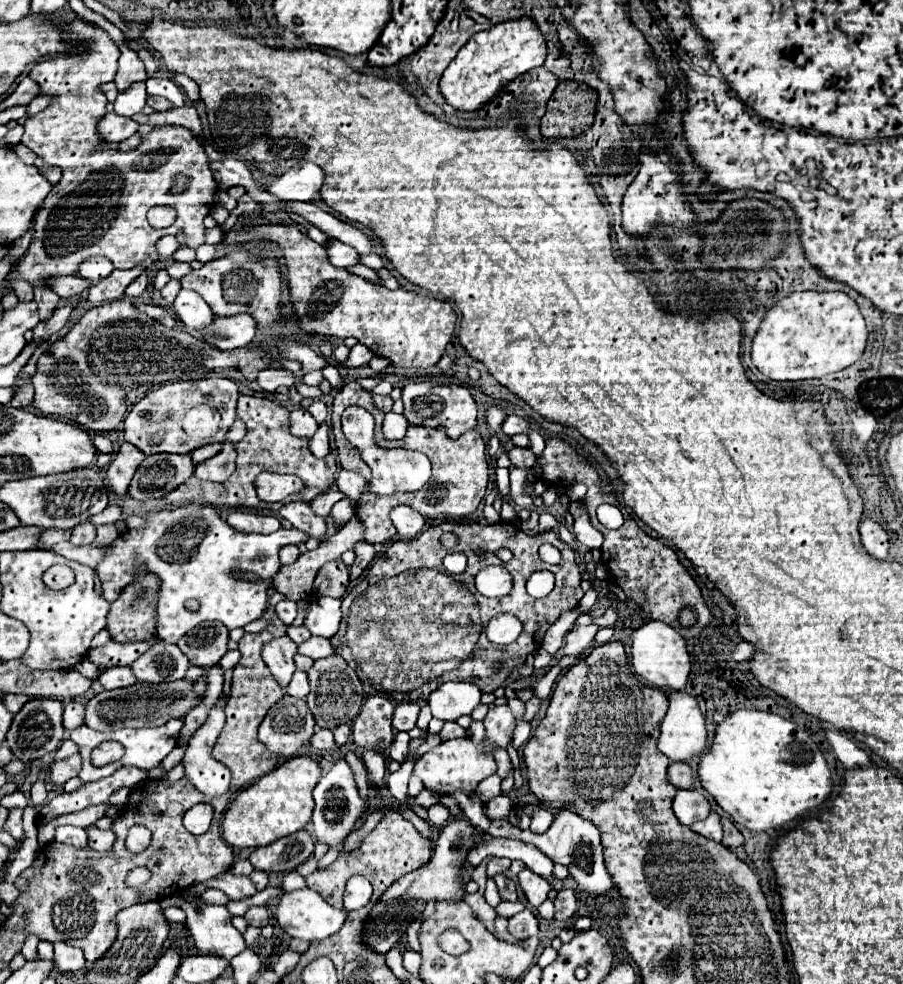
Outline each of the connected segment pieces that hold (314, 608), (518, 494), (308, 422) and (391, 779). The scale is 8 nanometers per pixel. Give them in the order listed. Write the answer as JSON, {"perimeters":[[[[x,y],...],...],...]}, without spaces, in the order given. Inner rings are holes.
{"perimeters":[[[[312,596],[305,602],[308,605],[305,626],[309,628],[309,632],[313,636],[325,636],[325,638],[335,636],[341,622],[341,600]]],[[[509,468],[511,470],[511,492],[509,492],[509,500],[521,508],[533,510],[533,500],[531,494],[527,494],[525,488],[525,478],[527,478],[527,470],[523,468]]],[[[295,408],[291,410],[291,418],[289,418],[289,430],[293,436],[299,438],[311,438],[317,432],[317,422],[313,420],[313,416],[303,410],[303,408]]],[[[411,754],[411,758],[405,764],[401,764],[401,768],[395,772],[395,776],[387,776],[385,778],[387,790],[397,800],[403,800],[403,802],[407,800],[407,782],[409,782],[411,772],[413,772],[413,754]]]]}

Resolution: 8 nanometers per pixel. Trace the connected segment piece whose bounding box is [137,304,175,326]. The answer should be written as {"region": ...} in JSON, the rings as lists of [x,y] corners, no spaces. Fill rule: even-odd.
{"region":[[[137,306],[141,312],[145,312],[145,314],[149,314],[153,320],[157,320],[157,322],[161,322],[163,326],[175,326],[175,318],[165,310],[165,308],[159,308],[159,306]]]}

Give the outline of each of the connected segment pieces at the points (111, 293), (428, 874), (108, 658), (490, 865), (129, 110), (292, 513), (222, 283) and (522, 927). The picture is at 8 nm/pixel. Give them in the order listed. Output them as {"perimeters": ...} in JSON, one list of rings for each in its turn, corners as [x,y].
{"perimeters":[[[[139,268],[135,270],[115,270],[111,276],[103,278],[95,286],[89,288],[89,300],[93,304],[109,302],[109,300],[119,300],[125,294],[125,288],[141,274]]],[[[453,818],[449,820],[447,826],[441,828],[431,860],[419,870],[413,870],[413,874],[407,874],[399,878],[397,882],[393,882],[393,886],[389,886],[383,892],[377,906],[371,908],[371,914],[367,916],[367,922],[363,924],[363,944],[365,946],[369,946],[371,950],[379,954],[387,954],[397,944],[397,940],[407,930],[407,926],[413,922],[413,918],[425,910],[425,904],[429,900],[457,902],[463,898],[465,886],[459,882],[459,876],[463,874],[467,852],[477,842],[473,830],[475,830],[473,824],[467,822],[465,818]]],[[[157,638],[149,642],[131,642],[131,644],[119,644],[119,642],[107,642],[103,646],[91,648],[87,652],[87,660],[93,662],[95,666],[111,668],[111,666],[131,666]]],[[[491,858],[487,862],[487,876],[493,878],[499,872],[507,872],[509,866],[511,866],[511,860],[507,860],[507,858]]],[[[141,82],[141,84],[133,86],[131,90],[117,96],[117,114],[131,116],[135,112],[141,112],[145,100],[147,100],[147,92],[145,92],[145,84]]],[[[293,500],[293,502],[285,504],[279,510],[279,514],[283,518],[287,518],[297,530],[303,530],[303,532],[311,534],[313,538],[321,538],[325,534],[325,520],[311,510],[309,502]]],[[[235,250],[233,254],[207,262],[199,270],[191,270],[181,278],[183,288],[195,290],[219,316],[231,316],[247,312],[257,320],[261,330],[279,326],[279,296],[281,296],[281,274],[275,258],[255,258],[247,250]]],[[[523,910],[515,916],[509,918],[509,926],[507,926],[511,936],[535,936],[537,934],[537,918],[531,910]]]]}

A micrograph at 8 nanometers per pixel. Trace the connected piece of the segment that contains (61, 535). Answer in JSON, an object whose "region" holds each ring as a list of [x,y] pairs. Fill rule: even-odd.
{"region":[[[49,528],[49,530],[43,530],[39,544],[41,544],[41,546],[53,546],[53,544],[57,544],[57,542],[69,540],[69,536],[71,536],[71,532],[69,532],[69,530],[57,530],[57,528]]]}

